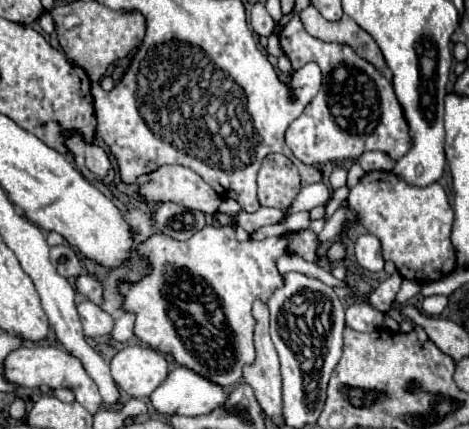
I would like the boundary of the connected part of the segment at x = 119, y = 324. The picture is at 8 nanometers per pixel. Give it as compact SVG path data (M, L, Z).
M125 313L125 319L117 319L115 321L115 327L113 327L113 337L117 339L117 341L121 341L121 343L125 343L127 339L131 339L133 337L133 323L135 323L135 319L133 319L133 313Z

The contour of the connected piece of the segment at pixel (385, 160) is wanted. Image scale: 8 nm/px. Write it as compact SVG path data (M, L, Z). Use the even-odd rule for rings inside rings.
M383 151L363 153L357 161L363 167L363 171L391 171L395 167L395 161L389 159L389 155L385 155Z

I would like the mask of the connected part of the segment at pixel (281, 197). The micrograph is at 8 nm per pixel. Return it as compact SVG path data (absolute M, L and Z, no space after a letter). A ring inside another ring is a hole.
M279 153L265 157L257 183L259 183L259 203L263 207L287 209L297 191L301 189L297 167L291 163L291 159Z

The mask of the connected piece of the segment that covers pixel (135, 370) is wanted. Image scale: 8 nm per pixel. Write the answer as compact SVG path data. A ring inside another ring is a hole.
M129 345L111 359L111 375L125 393L143 399L167 379L169 363L149 345Z

